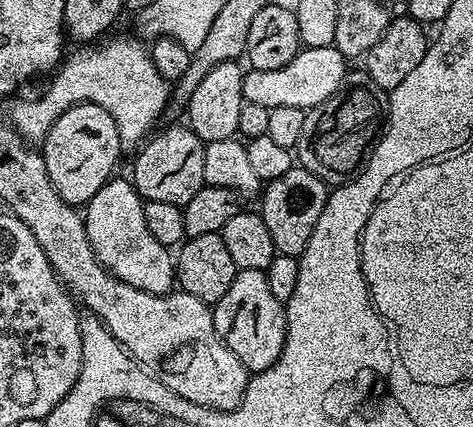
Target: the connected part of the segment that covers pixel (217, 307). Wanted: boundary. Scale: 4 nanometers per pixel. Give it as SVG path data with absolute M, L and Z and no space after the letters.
M237 270L234 284L226 288L226 296L212 307L212 319L217 336L250 372L265 370L278 360L286 340L285 303L270 292L268 275L262 270Z

